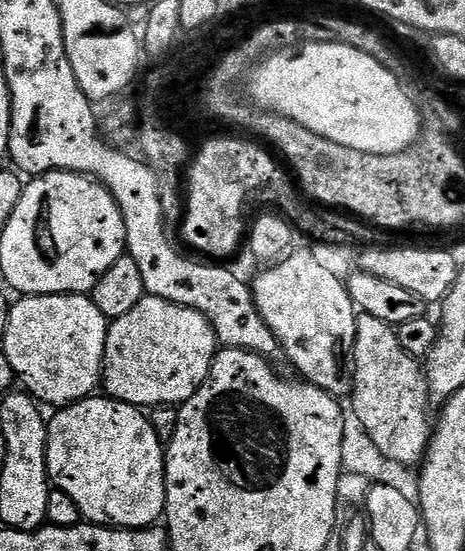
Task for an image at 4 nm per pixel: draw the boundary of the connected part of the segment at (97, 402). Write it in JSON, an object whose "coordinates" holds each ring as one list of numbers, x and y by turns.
{"coordinates":[[109,396,98,397,82,398,70,406,63,406,55,413,58,415,54,419,52,417,49,419,46,427,46,463,51,483,57,489,68,492,68,496,72,496,72,500,76,500,76,508,80,508,82,517,87,523,128,530,140,530,155,525,166,512,166,452,163,439,156,436,156,428,152,428,149,417,139,407,127,402,118,402]]}

